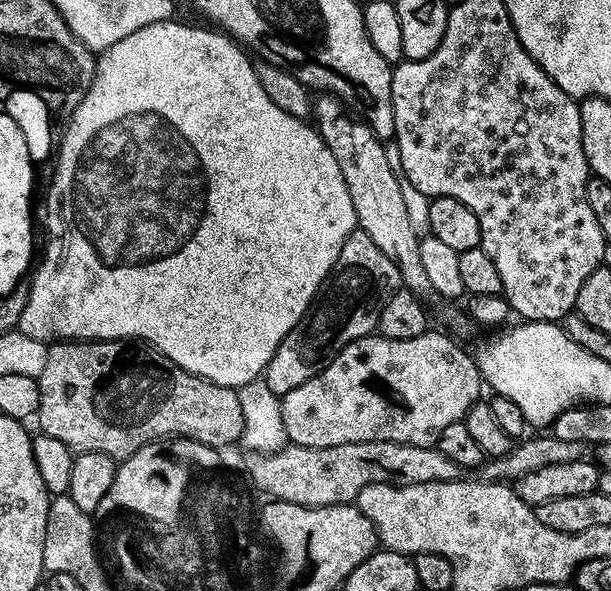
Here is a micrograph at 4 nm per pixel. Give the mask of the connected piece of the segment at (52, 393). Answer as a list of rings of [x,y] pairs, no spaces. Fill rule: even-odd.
[[[140,339],[58,340],[49,345],[47,364],[37,382],[39,411],[35,421],[41,424],[40,432],[67,443],[74,454],[105,453],[114,459],[124,459],[139,451],[139,447],[166,437],[186,437],[221,451],[224,445],[237,445],[244,431],[243,407],[236,388],[189,373]]]

